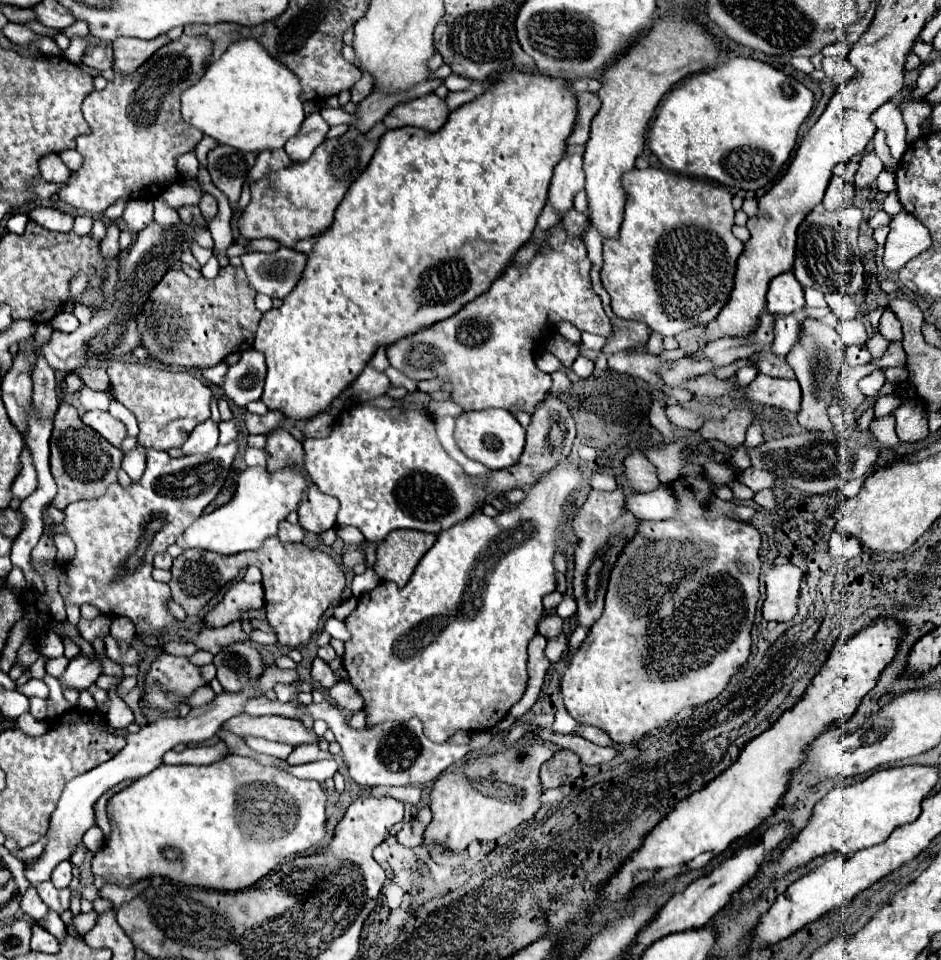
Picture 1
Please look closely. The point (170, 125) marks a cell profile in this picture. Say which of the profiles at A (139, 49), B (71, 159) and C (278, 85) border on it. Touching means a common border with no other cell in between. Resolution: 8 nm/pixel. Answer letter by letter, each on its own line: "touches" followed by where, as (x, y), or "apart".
A: touches (143, 63)
B: touches (79, 156)
C: touches (180, 103)

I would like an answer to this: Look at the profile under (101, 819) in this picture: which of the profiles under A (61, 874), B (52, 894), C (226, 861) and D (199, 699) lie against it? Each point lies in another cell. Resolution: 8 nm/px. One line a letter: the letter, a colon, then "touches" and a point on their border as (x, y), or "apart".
A: apart
B: apart
C: touches (106, 807)
D: apart

